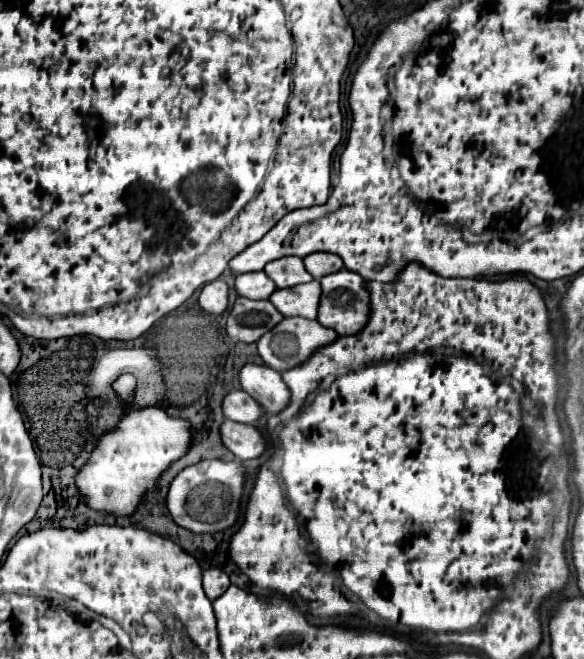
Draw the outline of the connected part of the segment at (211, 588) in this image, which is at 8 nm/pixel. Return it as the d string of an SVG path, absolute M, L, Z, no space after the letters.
M214 567L204 571L204 579L202 581L204 581L204 593L206 593L206 597L210 601L218 599L230 587L228 575L224 571L220 571L220 569L214 569Z

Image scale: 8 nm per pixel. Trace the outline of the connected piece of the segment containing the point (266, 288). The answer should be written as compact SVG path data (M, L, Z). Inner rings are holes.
M252 271L252 273L236 275L236 293L240 297L268 299L274 289L276 289L274 281L270 281L264 271Z

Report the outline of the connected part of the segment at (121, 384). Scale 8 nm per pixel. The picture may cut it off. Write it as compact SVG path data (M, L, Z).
M120 375L112 387L124 401L132 405L132 411L122 417L116 431L100 437L92 457L78 471L76 485L92 509L110 511L116 515L132 515L146 491L154 491L158 475L188 451L192 435L188 431L188 421L168 417L160 407L138 409L132 403L132 393L136 387L134 375Z

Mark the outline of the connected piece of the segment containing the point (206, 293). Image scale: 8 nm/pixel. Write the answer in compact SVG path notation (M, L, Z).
M220 279L204 285L198 297L198 305L206 313L222 313L228 307L228 285Z

